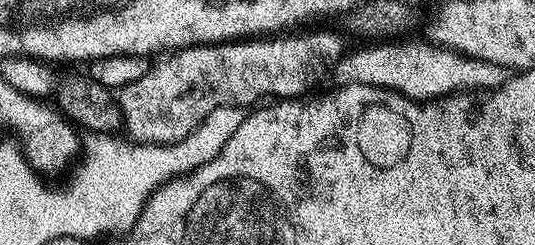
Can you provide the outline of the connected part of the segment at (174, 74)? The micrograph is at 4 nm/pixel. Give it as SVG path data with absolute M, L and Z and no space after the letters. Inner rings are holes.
M304 32L301 34L301 36L292 36L292 35L296 35L296 34L280 34L280 35L277 35L275 38L248 38L248 39L245 39L243 42L229 42L226 44L198 44L198 45L196 45L195 48L182 48L182 49L179 49L179 50L171 53L171 54L165 55L163 58L157 59L160 61L158 61L157 64L156 64L156 62L153 63L151 65L151 67L149 67L148 72L145 74L144 77L142 77L141 80L138 80L136 82L132 82L131 84L126 85L125 88L119 89L118 103L120 106L120 114L122 117L122 124L123 124L123 127L126 129L126 132L127 132L127 128L128 128L129 133L127 132L127 135L129 137L131 137L131 139L133 141L136 141L136 142L139 142L142 144L176 144L182 138L186 138L188 135L190 135L191 132L194 131L196 129L196 127L199 126L200 123L203 122L203 120L205 120L207 116L209 116L209 114L211 112L213 112L214 110L218 110L219 108L247 109L249 106L255 105L257 102L260 102L260 101L255 102L255 100L260 100L263 98L263 96L272 96L272 97L268 97L268 98L300 98L300 97L303 97L305 95L305 93L307 93L304 91L306 91L307 88L310 87L311 84L314 83L315 80L318 79L319 76L323 74L323 72L325 75L326 70L331 69L332 65L335 64L336 61L339 60L341 56L345 55L346 47L344 48L343 38L340 37L339 34L336 32Z

